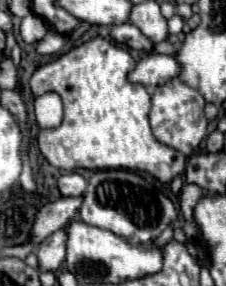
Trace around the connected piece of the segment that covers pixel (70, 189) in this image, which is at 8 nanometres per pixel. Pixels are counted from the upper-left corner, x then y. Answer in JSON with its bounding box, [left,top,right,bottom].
[58,173,86,197]

